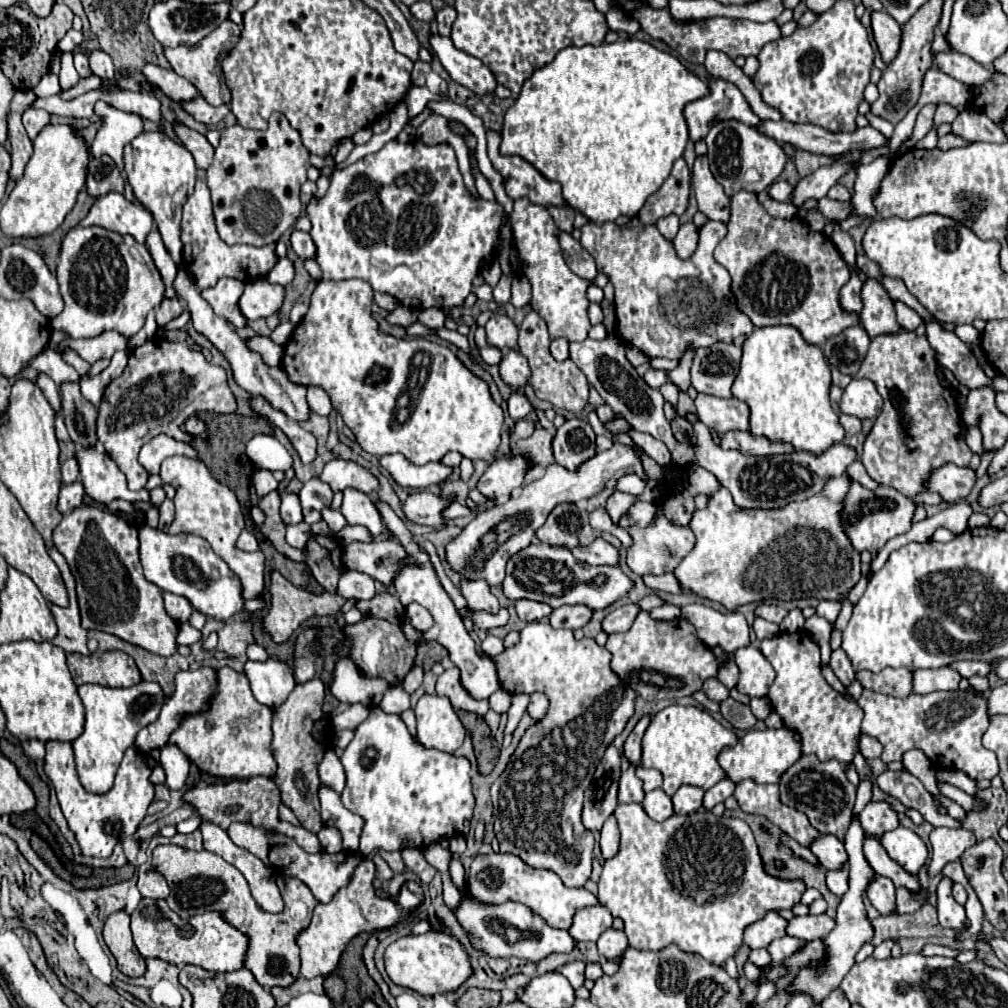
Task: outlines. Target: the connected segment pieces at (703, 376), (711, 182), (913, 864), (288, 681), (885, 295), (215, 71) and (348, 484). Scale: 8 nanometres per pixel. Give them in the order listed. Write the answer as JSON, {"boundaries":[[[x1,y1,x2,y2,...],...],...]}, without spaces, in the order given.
{"boundaries":[[[715,342,709,348,697,348,693,366,691,366,691,384,697,392,705,392,711,396,721,396,721,398,731,398,731,384,737,376,741,362,741,346,735,342]],[[697,156,693,164,693,190,699,204,699,212,703,212,709,220,727,222,729,218,729,198,721,190,721,184,713,178,709,170,707,156]],[[897,826,895,830,885,832,881,836,881,846,911,874,917,874,929,858,925,842,905,826]],[[267,658,265,662,247,660,245,674,249,678,249,684,257,702,273,710,279,708,295,688,291,666,273,658]],[[867,278,861,288,861,322,867,334,873,338,877,334,885,334,885,330,899,330,901,326,895,320,895,302,889,292,875,280]],[[225,20,219,28,215,28,213,32,209,32,201,42,197,42,197,44,191,46,191,48,177,46,177,48,165,48,165,50,163,50,163,54,165,54,165,58,169,60,171,68,173,68,179,76,187,78,211,106,229,104,229,90,227,90,227,86,225,86,219,60,221,60,221,54,223,54,223,50,225,50,227,40,231,38,231,32,235,32,235,26,233,26,231,20]],[[335,456,331,462,327,462,319,478,327,482,333,492,345,488,357,488,369,496,379,492,379,480,367,468,341,456]]]}

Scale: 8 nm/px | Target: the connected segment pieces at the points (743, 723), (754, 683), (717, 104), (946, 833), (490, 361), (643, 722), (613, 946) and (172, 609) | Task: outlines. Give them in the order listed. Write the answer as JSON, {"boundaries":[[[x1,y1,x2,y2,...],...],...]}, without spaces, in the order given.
{"boundaries":[[[727,698,725,702,721,702,721,716,737,730,751,730,757,722,751,708,745,704,739,704,733,698]],[[755,646,737,650,733,658,735,658,735,664,739,666,737,690,747,694,749,698,767,696,767,690,775,678,775,672,767,662,767,658]],[[709,78,707,84,709,84,709,94,689,102,683,110,689,126,689,138,693,142,705,138,705,134,709,132,709,126,717,120,735,118,755,128,761,124,759,116,753,114,747,100,733,84,721,78]],[[941,828,941,830,933,830,929,834,931,840,931,860,927,862,927,874,929,878,941,874,941,870,945,868,945,864,955,862,957,858,961,858,961,854,975,844,975,836,965,830,965,828]],[[485,346,485,348,479,348,479,356,481,356,481,360,487,366,499,366,501,358,503,358,503,352,497,350,497,348,493,348,493,346]],[[643,716,623,744,623,754,633,766,641,764,641,740,643,740,643,734,645,734,647,726,649,726,649,716]],[[609,928,597,940,597,950,607,960,615,960,617,956,621,956,625,952,625,948,627,948,627,938,621,930]],[[165,592,163,600,165,600,165,610,169,612,169,616,177,618,179,622,187,622,187,618,191,616,191,604,189,604,189,600,185,596]]]}

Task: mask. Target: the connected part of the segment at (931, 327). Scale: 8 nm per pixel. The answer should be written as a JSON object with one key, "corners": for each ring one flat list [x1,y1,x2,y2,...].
{"corners":[[927,324,927,338,933,350,937,350,939,364,953,372,957,382,969,390,991,386,993,380,983,372,979,362,973,358,971,348,965,346,953,332,943,330,939,324]]}

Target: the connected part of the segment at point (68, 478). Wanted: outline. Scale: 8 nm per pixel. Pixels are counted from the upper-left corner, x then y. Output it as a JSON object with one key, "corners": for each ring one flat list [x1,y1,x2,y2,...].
{"corners":[[69,458,61,464,61,482,63,484,73,484,79,478,79,466,75,458]]}

